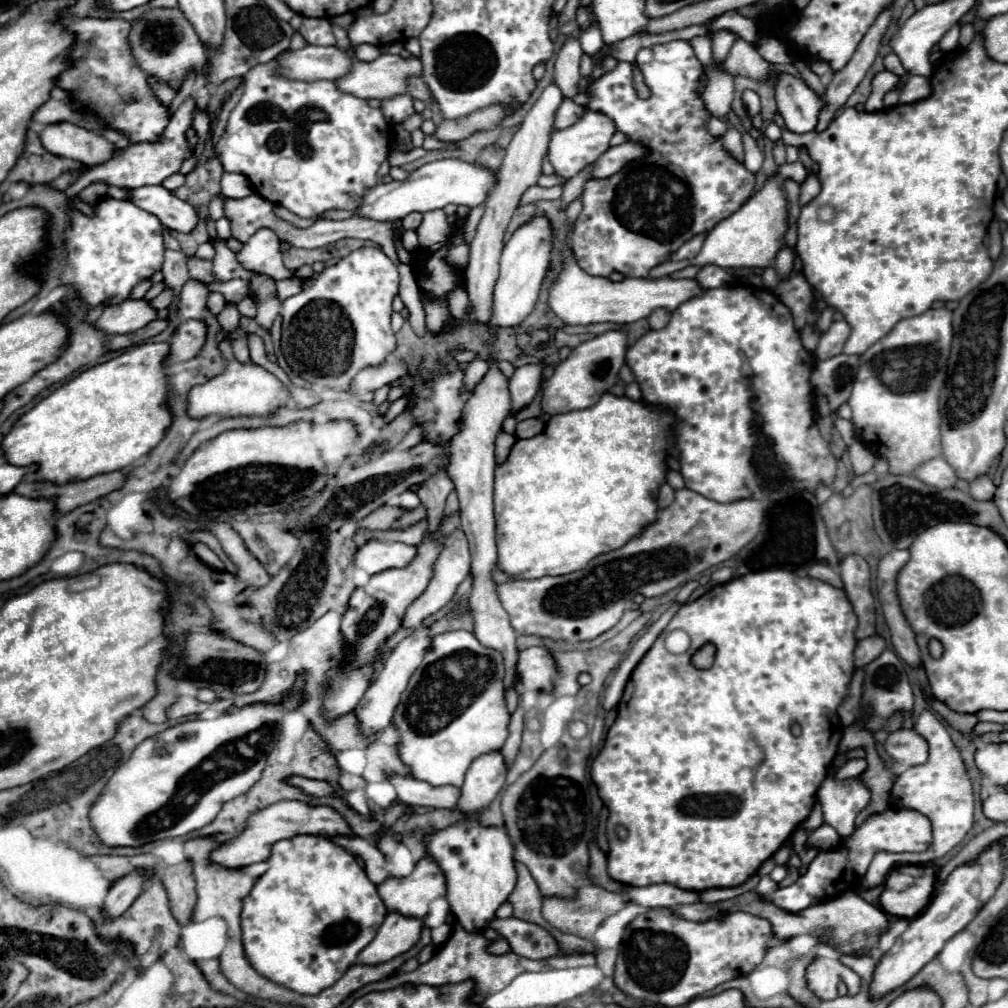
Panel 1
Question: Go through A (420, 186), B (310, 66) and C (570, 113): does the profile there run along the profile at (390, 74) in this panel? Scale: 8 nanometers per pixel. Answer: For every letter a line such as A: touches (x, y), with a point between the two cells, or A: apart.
A: apart
B: touches (348, 57)
C: apart

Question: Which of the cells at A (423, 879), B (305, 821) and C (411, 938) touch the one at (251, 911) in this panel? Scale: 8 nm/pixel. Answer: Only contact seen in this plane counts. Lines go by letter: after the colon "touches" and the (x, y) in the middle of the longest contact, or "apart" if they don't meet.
A: touches (380, 899)
B: touches (292, 836)
C: touches (371, 939)

